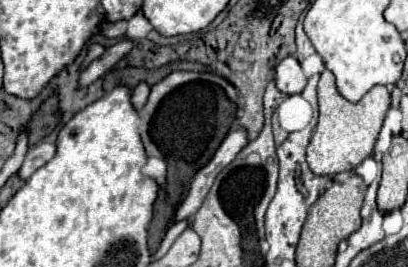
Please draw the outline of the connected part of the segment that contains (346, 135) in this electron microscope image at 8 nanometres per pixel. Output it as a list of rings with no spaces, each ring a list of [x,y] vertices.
[[[326,69],[320,75],[320,83],[318,83],[318,105],[320,105],[320,115],[318,115],[316,131],[310,139],[308,155],[306,155],[306,161],[312,169],[312,173],[336,175],[336,173],[358,167],[374,151],[376,137],[382,129],[384,115],[390,107],[388,87],[376,85],[358,103],[350,103],[338,93],[338,89],[334,85],[334,75]]]

